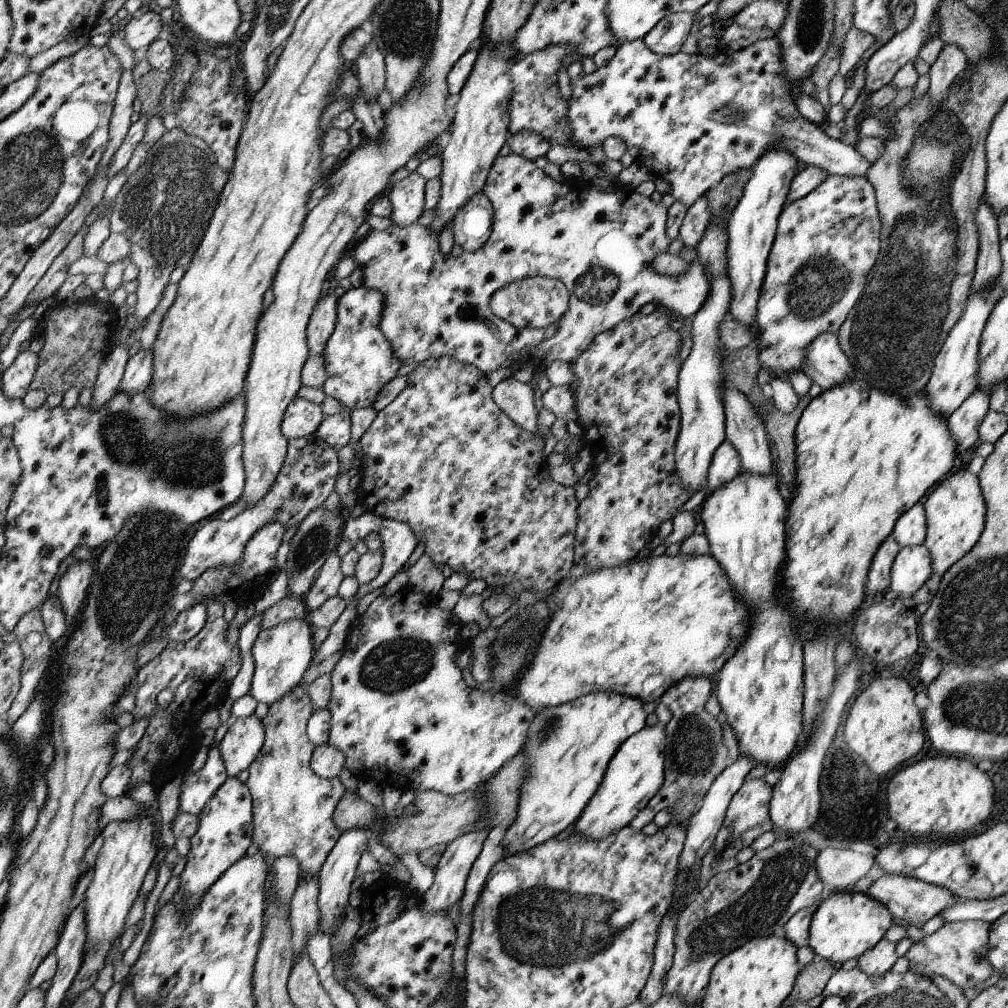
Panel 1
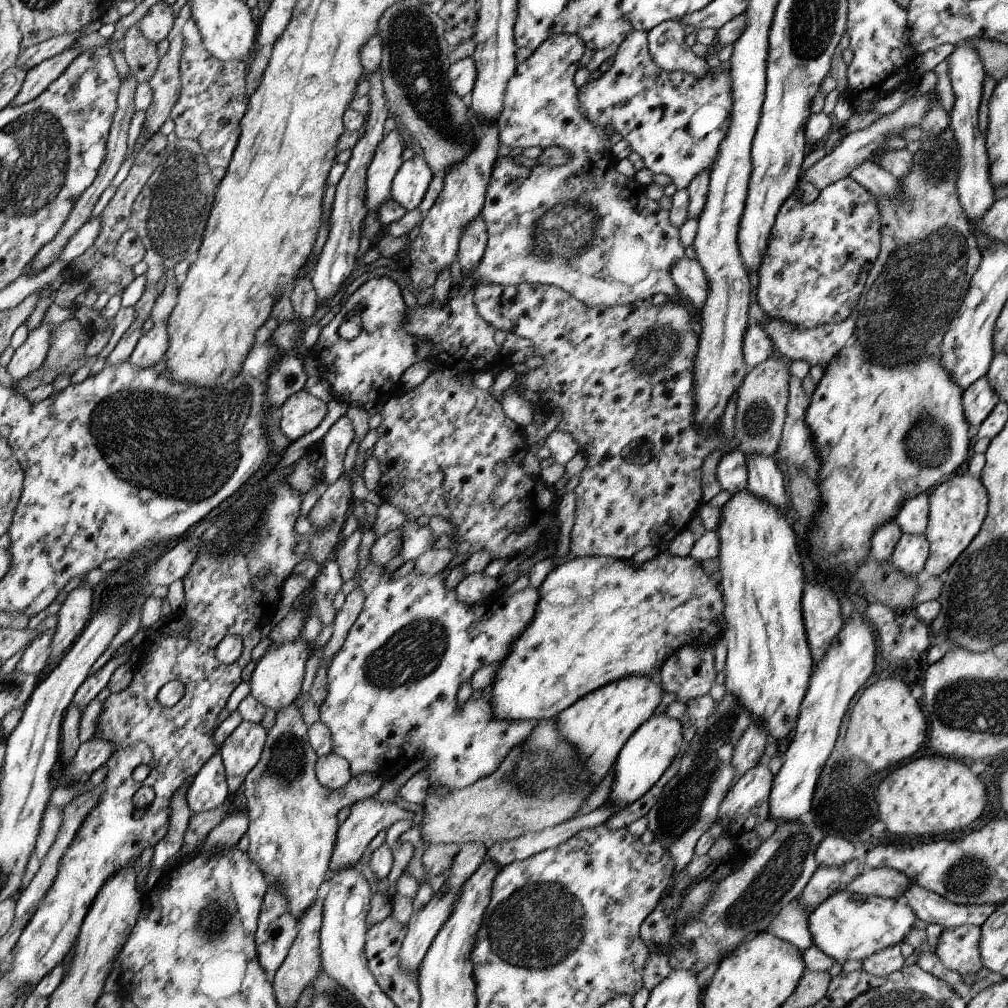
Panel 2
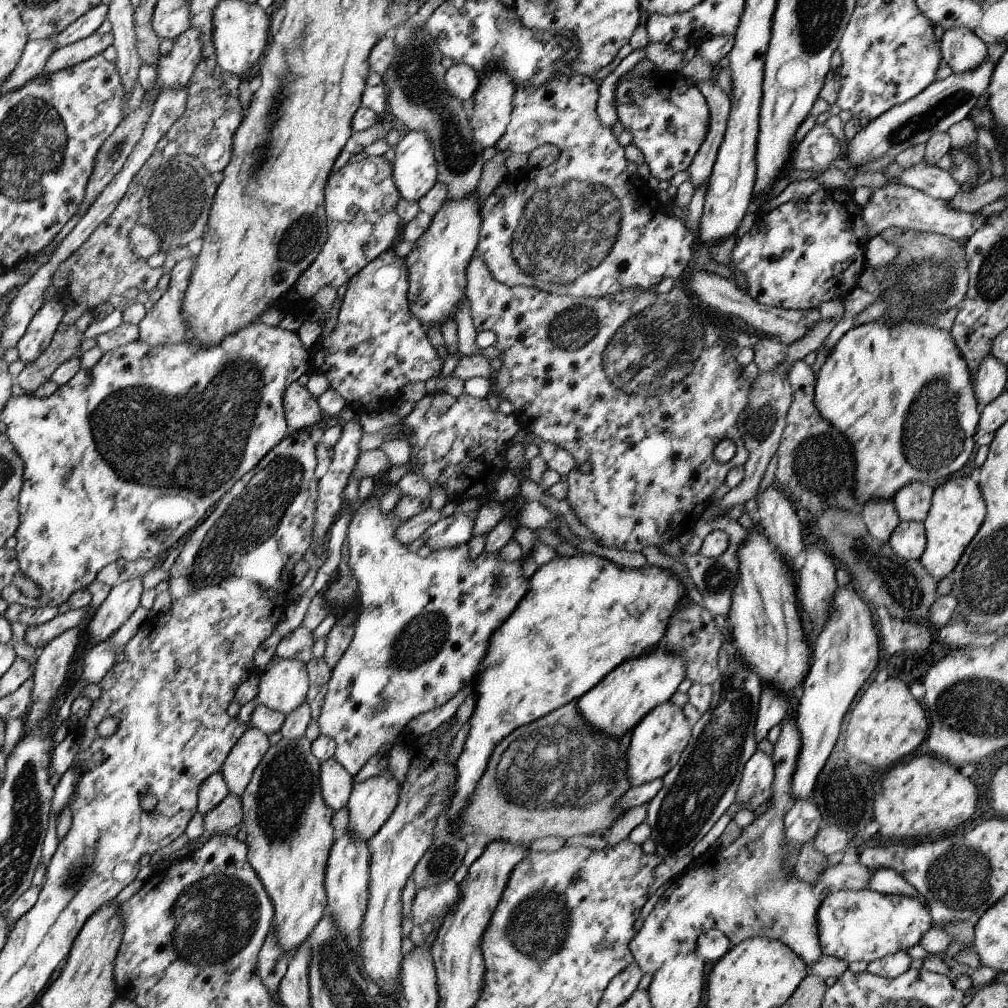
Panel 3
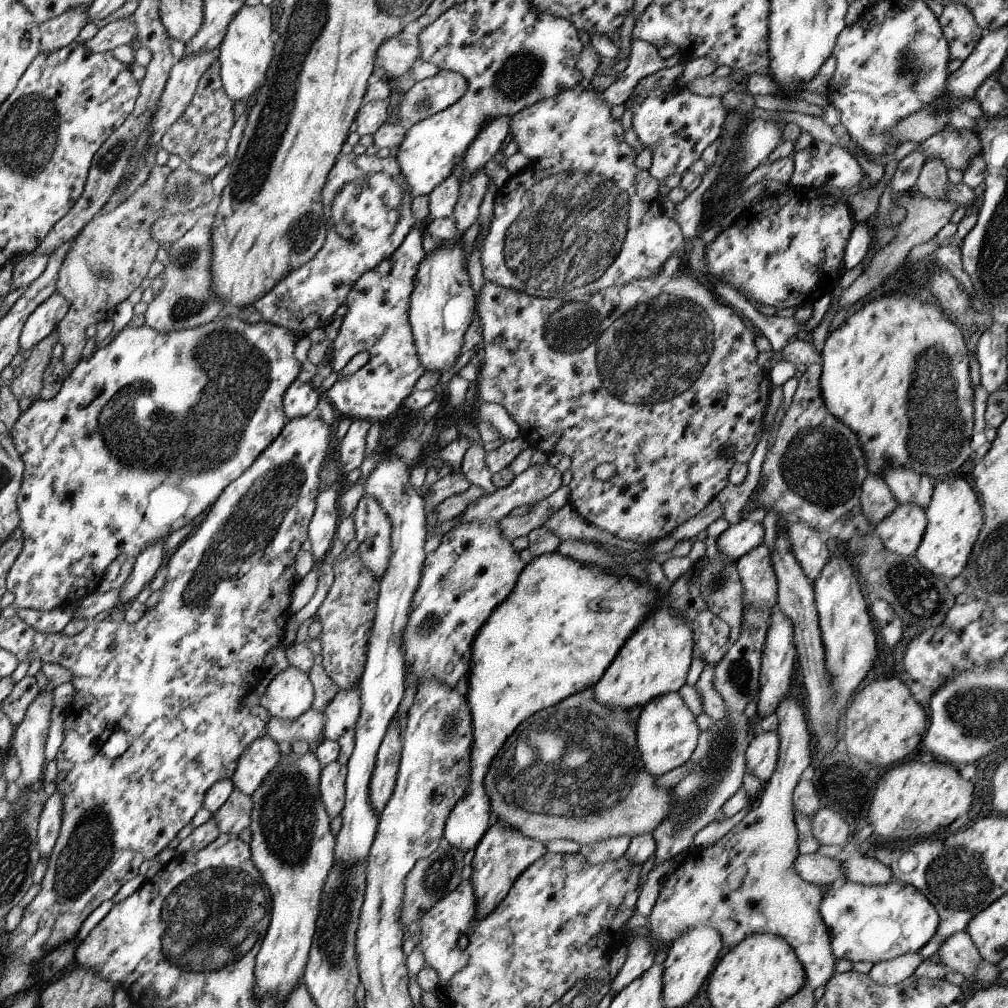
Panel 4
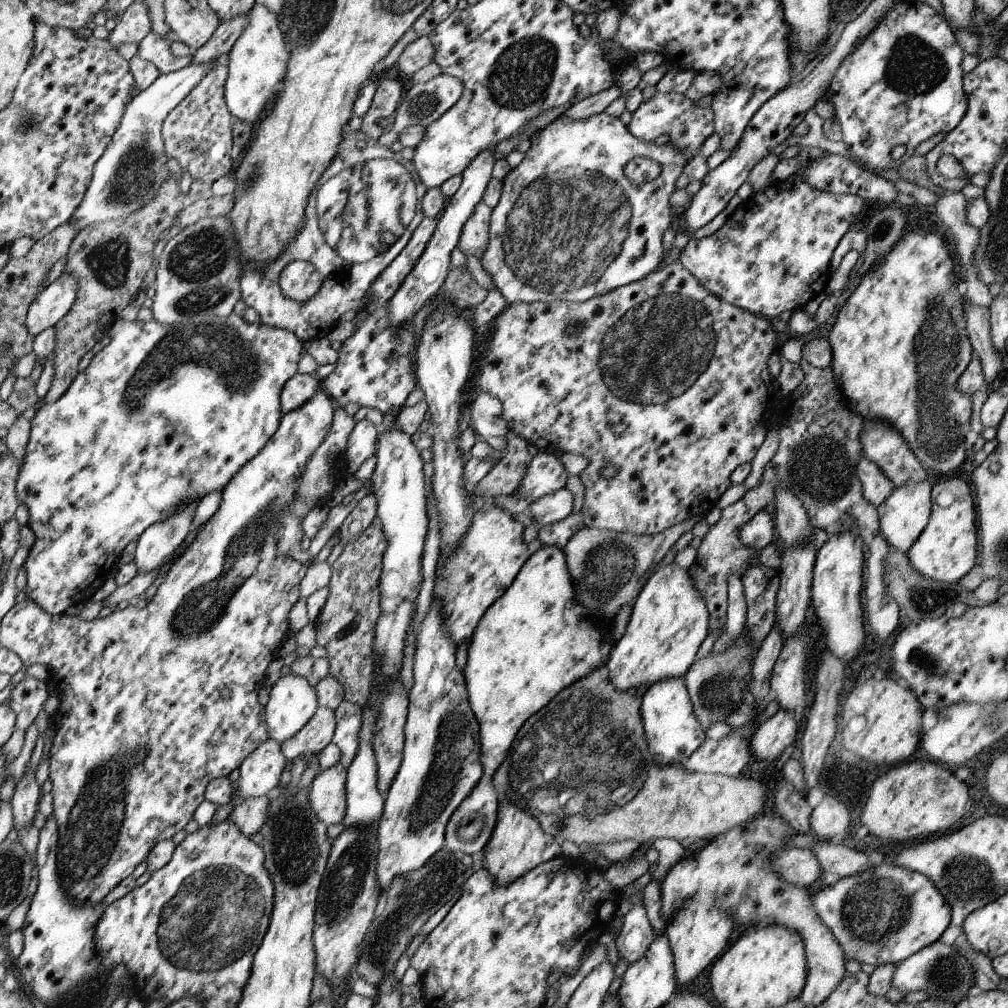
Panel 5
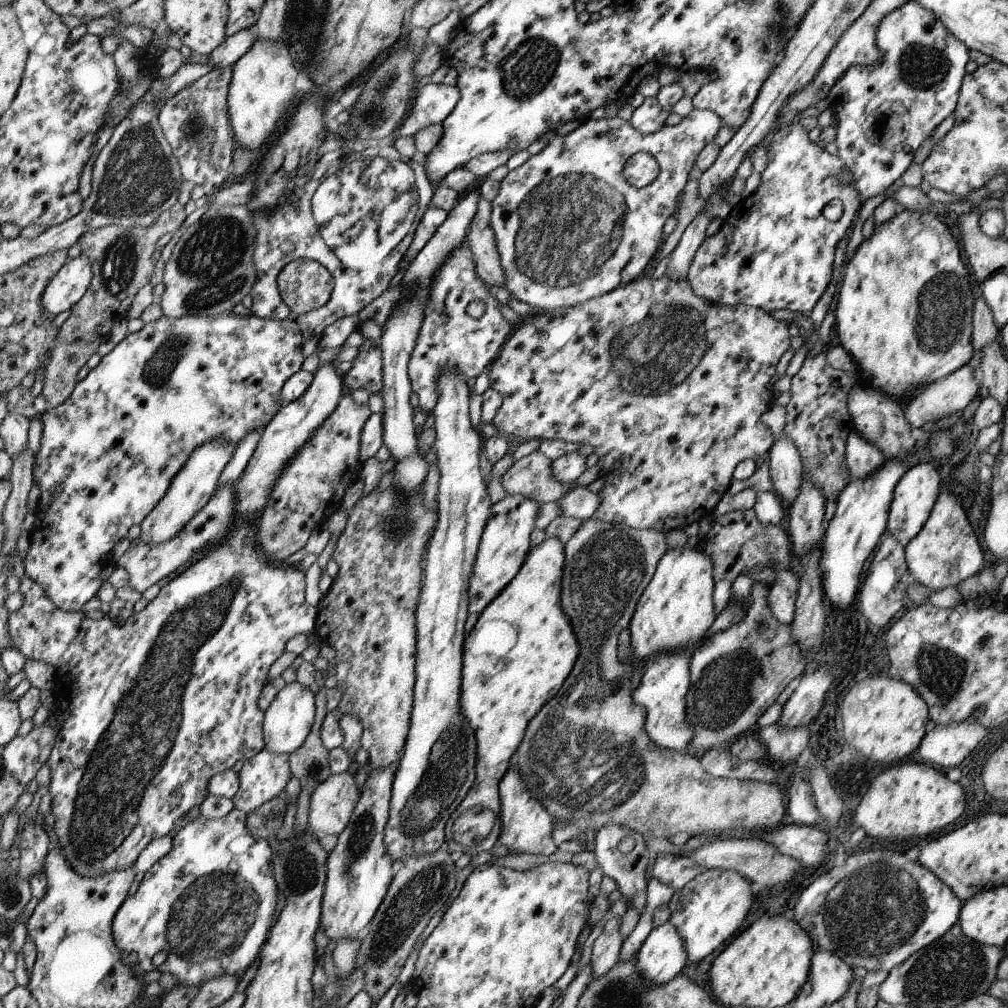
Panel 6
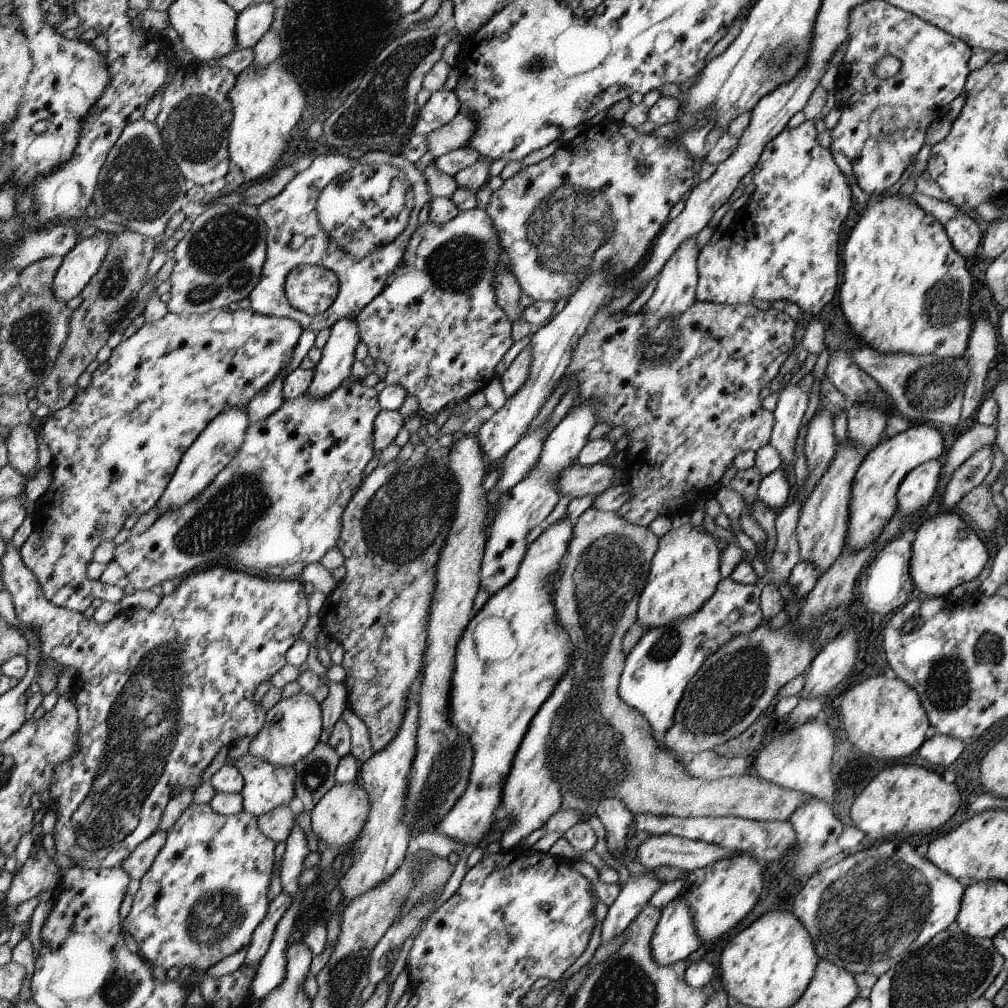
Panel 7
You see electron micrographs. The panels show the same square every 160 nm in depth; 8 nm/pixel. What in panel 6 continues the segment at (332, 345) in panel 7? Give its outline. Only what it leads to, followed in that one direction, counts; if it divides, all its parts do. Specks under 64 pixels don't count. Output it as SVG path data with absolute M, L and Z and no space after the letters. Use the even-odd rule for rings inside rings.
M334 361L321 366L313 374L313 381L308 390L305 390L298 400L283 404L273 420L262 430L254 454L233 486L233 492L237 498L237 515L233 520L233 527L227 532L223 541L208 550L200 560L194 561L192 565L186 566L181 572L171 576L170 582L160 589L159 594L146 605L142 612L132 613L126 622L123 622L124 624L112 620L108 614L104 615L101 620L93 620L86 617L81 610L68 612L59 609L46 596L42 587L28 577L24 576L20 582L19 590L24 595L24 603L19 610L9 614L7 622L8 634L10 640L13 641L14 648L21 651L27 660L40 660L40 662L52 664L58 675L68 676L68 691L62 695L62 700L58 700L56 705L56 708L60 709L62 725L58 726L56 744L47 762L51 774L49 809L55 818L53 830L58 836L58 847L61 849L61 854L65 855L70 866L84 878L95 879L106 873L125 871L132 867L132 864L137 862L136 858L140 857L154 840L168 835L178 818L183 818L194 806L200 806L205 801L209 795L209 781L216 774L231 769L238 760L248 761L264 748L265 740L262 740L264 712L258 708L258 698L260 698L262 688L267 684L268 670L274 664L274 660L284 654L287 640L296 635L307 635L312 632L319 610L314 606L306 608L302 572L298 572L296 568L286 570L286 568L280 568L282 564L269 562L267 554L261 549L257 539L259 521L271 500L275 483L278 482L299 451L314 438L317 430L330 418L341 402L345 386L343 375L340 371L337 372L337 364L338 362Z

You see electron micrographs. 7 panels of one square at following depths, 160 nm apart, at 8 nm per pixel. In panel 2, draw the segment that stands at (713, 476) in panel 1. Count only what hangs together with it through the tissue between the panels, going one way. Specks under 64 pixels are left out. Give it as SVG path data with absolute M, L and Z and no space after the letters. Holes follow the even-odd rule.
M735 447L728 451L717 464L716 480L721 490L730 494L744 490L748 486L748 471L745 454Z

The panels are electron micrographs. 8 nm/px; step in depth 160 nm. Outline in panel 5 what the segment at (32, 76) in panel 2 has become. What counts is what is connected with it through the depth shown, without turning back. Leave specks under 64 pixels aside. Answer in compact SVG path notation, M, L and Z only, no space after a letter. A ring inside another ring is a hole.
M133 2L118 18L111 20L110 23L110 34L107 39L115 47L124 43L138 45L151 32L151 18L144 2Z

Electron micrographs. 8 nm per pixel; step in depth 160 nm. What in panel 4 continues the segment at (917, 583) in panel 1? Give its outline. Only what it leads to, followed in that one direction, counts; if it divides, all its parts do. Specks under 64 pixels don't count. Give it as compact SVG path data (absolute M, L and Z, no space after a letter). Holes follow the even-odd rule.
M899 504L889 517L873 527L873 531L891 553L909 557L918 550L926 527L925 509Z

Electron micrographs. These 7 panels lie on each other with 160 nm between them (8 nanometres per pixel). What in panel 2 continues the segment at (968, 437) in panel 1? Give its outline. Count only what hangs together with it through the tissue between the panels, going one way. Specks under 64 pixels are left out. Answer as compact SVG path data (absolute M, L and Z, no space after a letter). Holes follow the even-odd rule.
M984 376L973 382L962 395L963 413L969 424L969 437L974 441L979 424L1000 402L997 392L989 385Z

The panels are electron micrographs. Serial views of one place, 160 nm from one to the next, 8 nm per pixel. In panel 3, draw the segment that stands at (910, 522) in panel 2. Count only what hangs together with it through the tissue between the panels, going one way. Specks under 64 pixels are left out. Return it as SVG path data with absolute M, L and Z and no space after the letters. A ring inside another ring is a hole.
M910 482L894 494L893 502L899 515L899 520L925 522L931 508L934 493L924 482Z

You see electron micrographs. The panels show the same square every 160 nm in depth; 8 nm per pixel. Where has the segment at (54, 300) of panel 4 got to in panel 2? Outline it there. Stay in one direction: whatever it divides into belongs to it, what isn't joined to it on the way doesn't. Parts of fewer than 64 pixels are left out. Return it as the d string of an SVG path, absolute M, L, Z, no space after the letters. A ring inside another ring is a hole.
M42 322L40 327L30 332L27 340L14 351L7 372L12 376L14 385L22 381L41 368L46 357L49 356L49 348L52 344L52 325Z

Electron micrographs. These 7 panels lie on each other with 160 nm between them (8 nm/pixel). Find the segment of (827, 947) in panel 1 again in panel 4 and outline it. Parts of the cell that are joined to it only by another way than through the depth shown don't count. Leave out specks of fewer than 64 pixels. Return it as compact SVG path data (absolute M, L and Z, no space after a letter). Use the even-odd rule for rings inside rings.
M896 879L886 885L861 885L846 880L828 889L823 894L819 906L822 920L827 926L832 952L837 959L848 959L850 962L887 961L906 953L918 953L937 933L940 922L934 905L912 885Z

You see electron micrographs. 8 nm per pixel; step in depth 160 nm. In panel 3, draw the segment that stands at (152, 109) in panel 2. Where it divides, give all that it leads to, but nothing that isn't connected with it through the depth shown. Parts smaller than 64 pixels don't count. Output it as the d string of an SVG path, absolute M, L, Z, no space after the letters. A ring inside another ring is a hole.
M192 27L173 40L174 46L168 54L160 56L156 65L160 91L189 84L202 60L200 36L200 30Z

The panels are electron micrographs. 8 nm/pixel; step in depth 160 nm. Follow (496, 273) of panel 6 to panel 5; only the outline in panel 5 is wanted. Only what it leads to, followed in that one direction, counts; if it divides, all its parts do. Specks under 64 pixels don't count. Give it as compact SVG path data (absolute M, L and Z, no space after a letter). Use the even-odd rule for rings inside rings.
M480 201L475 207L471 217L463 226L458 248L466 254L481 258L487 247L489 237L489 224L491 221L492 207Z

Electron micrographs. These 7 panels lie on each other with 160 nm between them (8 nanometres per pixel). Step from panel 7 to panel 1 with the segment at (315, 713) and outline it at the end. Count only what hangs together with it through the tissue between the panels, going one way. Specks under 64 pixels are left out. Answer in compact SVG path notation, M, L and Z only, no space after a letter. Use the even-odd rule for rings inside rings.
M302 617L282 621L270 630L261 631L252 647L255 669L249 690L257 702L271 705L296 688L310 664L313 640L315 632Z

